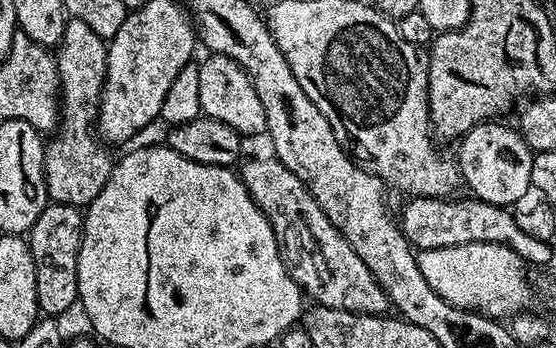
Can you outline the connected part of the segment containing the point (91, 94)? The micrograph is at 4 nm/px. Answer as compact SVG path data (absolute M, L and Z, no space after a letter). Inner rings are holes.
M71 17L67 22L63 38L54 50L55 66L59 72L59 95L61 98L61 116L53 136L46 142L43 150L43 170L48 198L57 205L77 205L86 207L101 195L101 187L111 174L113 157L107 154L108 146L101 143L97 136L96 121L99 115L99 99L103 95L103 80L107 74L108 42L97 31L91 30L81 19Z

